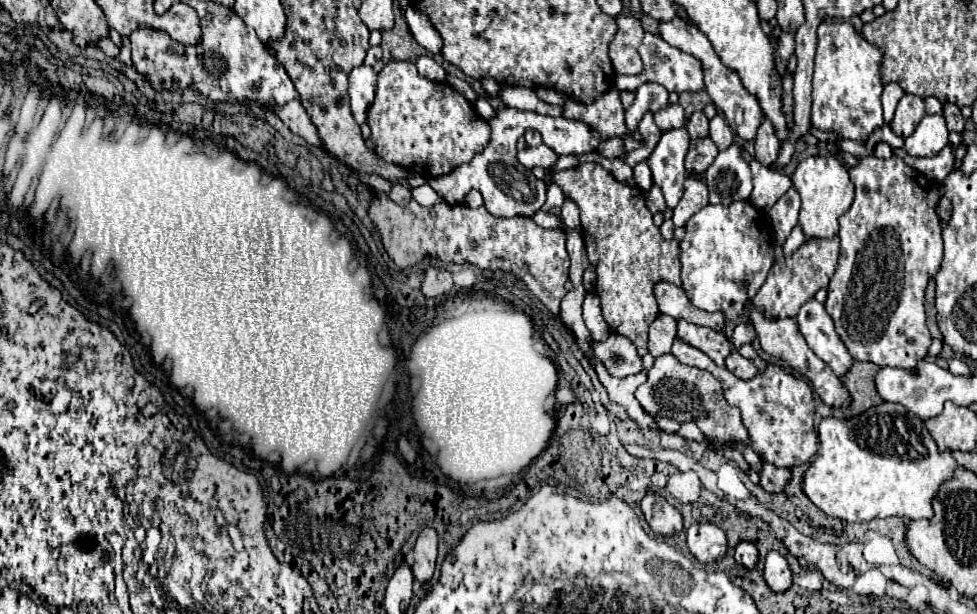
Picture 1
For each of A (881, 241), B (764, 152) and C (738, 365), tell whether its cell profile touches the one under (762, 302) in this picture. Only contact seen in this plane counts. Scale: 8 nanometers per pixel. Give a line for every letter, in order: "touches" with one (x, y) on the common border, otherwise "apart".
A: touches (837, 261)
B: apart
C: apart

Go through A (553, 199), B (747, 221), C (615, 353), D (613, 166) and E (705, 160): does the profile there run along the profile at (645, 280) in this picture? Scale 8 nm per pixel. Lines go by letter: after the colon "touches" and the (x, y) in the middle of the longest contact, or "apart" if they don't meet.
A: touches (560, 187)
B: touches (680, 263)
C: touches (630, 341)
D: touches (612, 174)
E: apart

